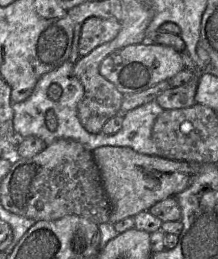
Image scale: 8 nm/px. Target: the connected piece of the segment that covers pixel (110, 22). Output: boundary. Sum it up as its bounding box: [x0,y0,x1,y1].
[79,18,121,56]

